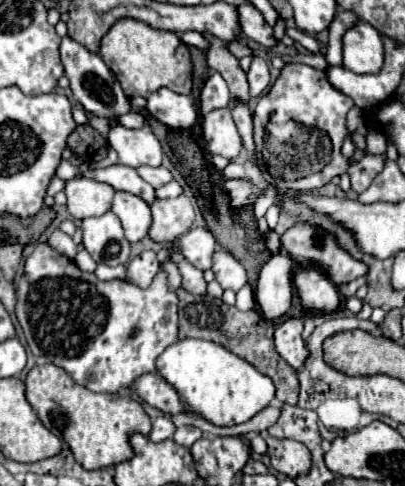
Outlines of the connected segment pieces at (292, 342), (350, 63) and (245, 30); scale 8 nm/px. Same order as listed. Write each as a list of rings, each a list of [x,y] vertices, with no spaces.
[[[289,318],[275,328],[277,352],[297,370],[301,368],[301,364],[305,362],[305,358],[309,354],[305,348],[305,342],[301,338],[301,332],[303,332],[303,320],[301,318]]]
[[[357,20],[343,34],[343,66],[355,74],[379,74],[385,48],[381,34],[365,20]]]
[[[239,4],[237,6],[237,16],[239,16],[239,28],[241,34],[271,48],[275,46],[275,38],[273,38],[273,30],[265,24],[261,12],[251,6],[251,4]]]

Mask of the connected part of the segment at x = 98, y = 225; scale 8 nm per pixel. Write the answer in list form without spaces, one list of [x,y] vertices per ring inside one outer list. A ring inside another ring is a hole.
[[[107,212],[105,216],[99,216],[99,218],[85,218],[81,228],[83,228],[83,246],[95,262],[105,262],[109,266],[117,266],[117,264],[125,264],[129,260],[131,248],[123,236],[123,228],[121,228],[117,216],[113,216],[113,212]],[[111,242],[119,242],[121,252],[117,256],[105,258],[103,252],[105,252],[107,244],[111,244]]]

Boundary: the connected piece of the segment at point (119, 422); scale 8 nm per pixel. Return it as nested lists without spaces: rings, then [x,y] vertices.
[[[55,364],[33,366],[29,370],[25,378],[25,396],[45,428],[65,440],[75,460],[87,470],[99,470],[129,460],[133,456],[129,436],[135,432],[149,434],[151,428],[151,420],[139,402],[125,396],[91,392],[75,384],[71,376]]]

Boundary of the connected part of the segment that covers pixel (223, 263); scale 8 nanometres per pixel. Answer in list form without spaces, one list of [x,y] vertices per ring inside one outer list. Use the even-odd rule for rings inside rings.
[[[217,246],[217,250],[213,252],[213,272],[215,272],[215,280],[223,286],[223,290],[233,290],[237,292],[239,288],[243,288],[247,284],[247,274],[245,268],[241,266],[241,262],[237,262],[225,248]]]

